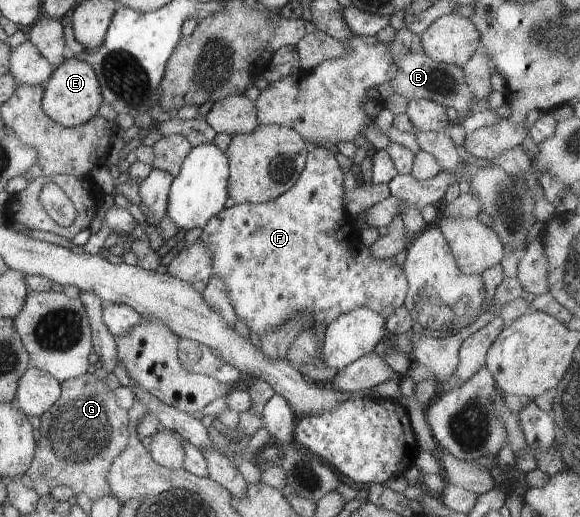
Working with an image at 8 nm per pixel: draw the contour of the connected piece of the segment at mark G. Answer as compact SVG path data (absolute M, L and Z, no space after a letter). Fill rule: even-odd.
M101 372L97 374L85 373L77 378L60 382L62 393L39 417L41 438L36 442L32 465L23 473L21 482L33 489L40 497L50 494L50 490L59 485L73 488L76 494L84 493L92 498L111 494L108 482L108 472L113 461L125 450L132 432L127 410L117 405L113 390L107 387Z

